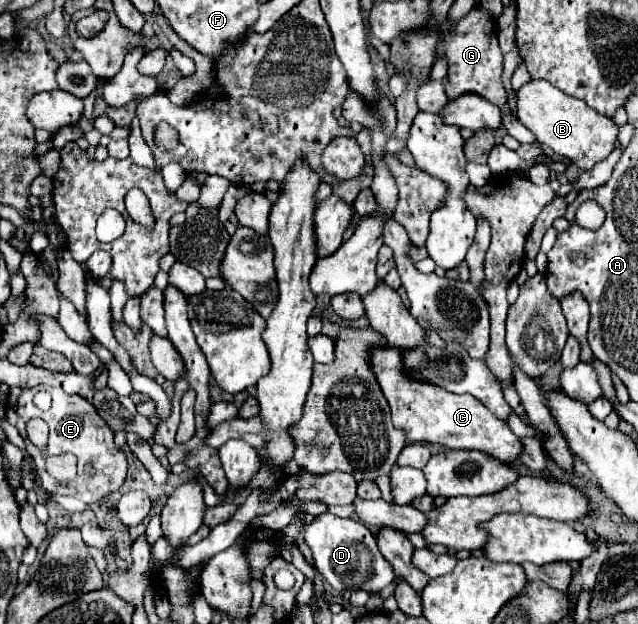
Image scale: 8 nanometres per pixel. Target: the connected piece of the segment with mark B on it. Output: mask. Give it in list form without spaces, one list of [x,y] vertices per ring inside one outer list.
[[[533,79],[525,83],[521,89],[517,89],[515,95],[517,95],[515,117],[537,137],[537,141],[545,149],[561,157],[567,157],[581,171],[591,169],[595,163],[603,161],[611,153],[617,141],[619,127],[613,125],[609,117],[603,117],[595,109],[591,109],[585,101],[565,95],[547,81],[533,81]]]

